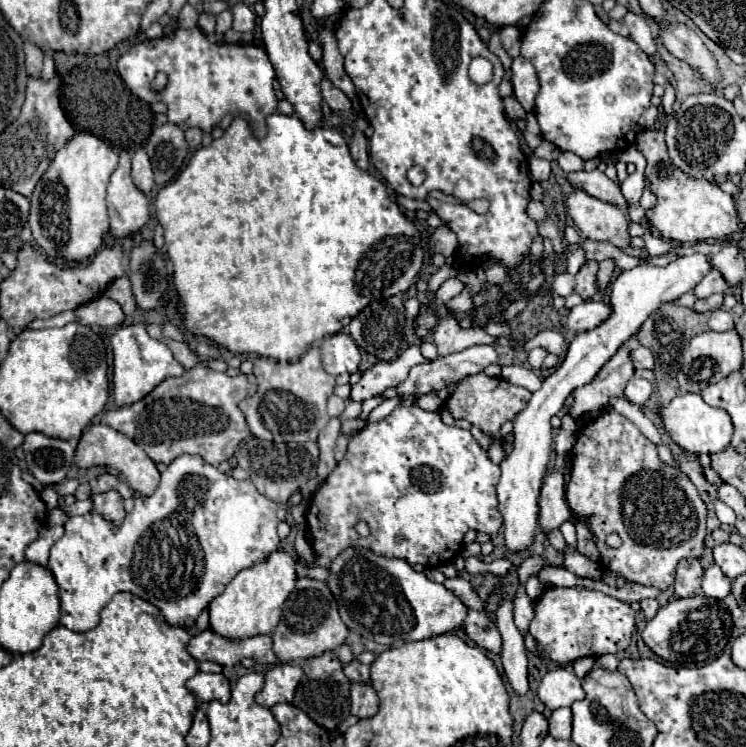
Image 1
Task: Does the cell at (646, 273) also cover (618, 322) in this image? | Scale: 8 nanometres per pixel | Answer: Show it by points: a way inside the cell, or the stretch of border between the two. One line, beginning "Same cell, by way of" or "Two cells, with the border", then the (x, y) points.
Same cell, by way of (627, 311)

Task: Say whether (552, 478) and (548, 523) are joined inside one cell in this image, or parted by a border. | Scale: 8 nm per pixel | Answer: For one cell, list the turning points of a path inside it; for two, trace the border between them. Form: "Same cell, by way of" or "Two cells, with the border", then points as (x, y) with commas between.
Same cell, by way of (556, 522)

